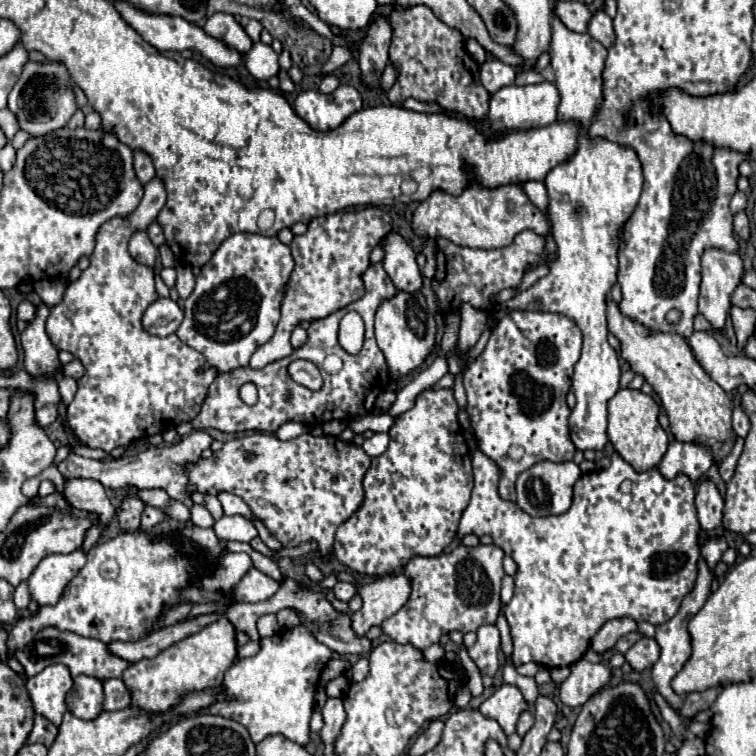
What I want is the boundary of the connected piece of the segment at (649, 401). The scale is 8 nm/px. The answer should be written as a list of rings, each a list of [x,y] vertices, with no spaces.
[[[622,388],[608,402],[608,440],[614,450],[628,462],[636,472],[646,472],[648,468],[656,468],[666,454],[668,436],[658,424],[658,404],[652,396],[642,394],[640,390]]]

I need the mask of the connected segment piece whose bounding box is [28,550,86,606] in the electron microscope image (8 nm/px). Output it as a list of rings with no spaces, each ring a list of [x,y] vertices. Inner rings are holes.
[[[76,550],[72,554],[50,554],[46,556],[32,576],[28,578],[30,596],[40,604],[56,604],[64,586],[76,576],[76,572],[86,564],[86,554]]]

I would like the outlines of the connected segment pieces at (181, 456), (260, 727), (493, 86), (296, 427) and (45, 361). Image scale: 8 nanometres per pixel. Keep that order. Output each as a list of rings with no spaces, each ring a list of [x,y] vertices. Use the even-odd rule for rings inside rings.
[[[192,430],[190,434],[182,436],[180,442],[170,444],[170,446],[148,446],[142,450],[136,450],[138,454],[124,454],[122,458],[110,458],[110,460],[90,460],[90,458],[82,458],[74,452],[68,454],[68,458],[64,462],[60,462],[60,474],[64,476],[64,480],[70,478],[92,478],[98,480],[104,488],[112,488],[112,490],[122,490],[122,488],[162,488],[166,490],[172,498],[184,502],[188,508],[194,504],[192,498],[186,492],[186,470],[184,464],[188,462],[196,462],[200,458],[200,454],[210,448],[212,438],[202,432],[202,430]]]
[[[304,626],[280,630],[270,638],[260,638],[258,654],[242,658],[224,676],[224,688],[232,692],[232,700],[228,700],[228,704],[212,704],[212,708],[202,708],[196,714],[232,718],[248,728],[254,742],[260,742],[270,734],[282,734],[288,740],[306,746],[310,744],[314,694],[330,656],[332,650],[316,642]]]
[[[488,60],[480,68],[480,82],[490,94],[498,92],[504,86],[510,86],[514,82],[514,76],[516,76],[516,68],[500,60]]]
[[[286,422],[286,424],[282,424],[278,428],[276,436],[280,440],[292,440],[292,438],[298,438],[300,434],[304,434],[304,432],[306,432],[306,428],[302,424],[298,424],[298,422]]]
[[[42,304],[38,306],[36,318],[28,324],[28,328],[22,332],[22,348],[24,348],[24,366],[34,376],[58,376],[58,352],[50,342],[50,336],[46,334],[46,318],[48,308]]]

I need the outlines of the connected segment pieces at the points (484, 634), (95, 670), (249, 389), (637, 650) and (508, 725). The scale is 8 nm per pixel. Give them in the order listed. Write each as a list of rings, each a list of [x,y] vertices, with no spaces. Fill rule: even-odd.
[[[480,626],[478,640],[472,648],[468,648],[468,656],[474,660],[478,670],[488,676],[494,676],[498,671],[500,650],[500,632],[496,626]]]
[[[46,628],[44,634],[40,634],[40,638],[32,640],[24,648],[18,648],[14,652],[14,658],[24,666],[24,674],[28,678],[36,676],[38,672],[42,672],[50,664],[64,664],[64,666],[70,668],[72,676],[86,674],[86,676],[94,676],[94,678],[100,678],[100,680],[108,680],[108,678],[120,678],[124,668],[130,664],[130,662],[126,662],[122,658],[112,656],[106,650],[104,642],[94,640],[94,638],[82,638],[82,636],[74,634],[74,632],[62,632],[58,628]]]
[[[252,382],[242,384],[240,386],[240,398],[244,404],[254,404],[258,400],[258,388]]]
[[[640,638],[624,656],[626,656],[626,662],[634,670],[642,672],[644,668],[650,668],[658,660],[660,648],[658,648],[654,638]]]
[[[503,684],[480,704],[482,716],[496,720],[508,736],[515,733],[518,716],[524,710],[528,710],[528,703],[518,688],[509,684]]]

